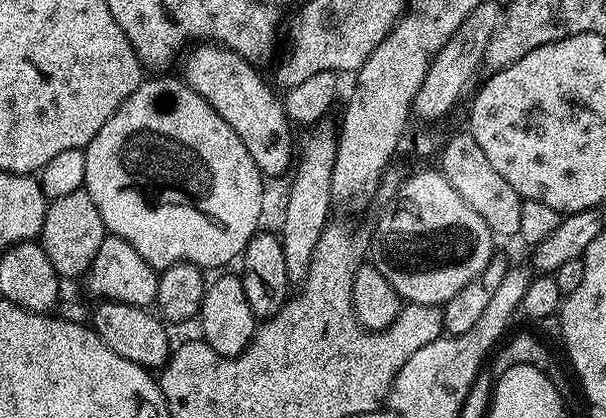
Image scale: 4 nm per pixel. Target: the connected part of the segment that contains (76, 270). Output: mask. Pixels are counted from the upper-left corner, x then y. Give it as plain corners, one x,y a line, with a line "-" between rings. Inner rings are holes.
85,188
55,197
47,204
40,244
44,255
48,255
48,263
52,263
59,278
81,278
88,272
92,259
96,259
96,251
100,251
100,243
104,243
106,236
104,219
100,219
100,211
96,211
96,203
92,203

